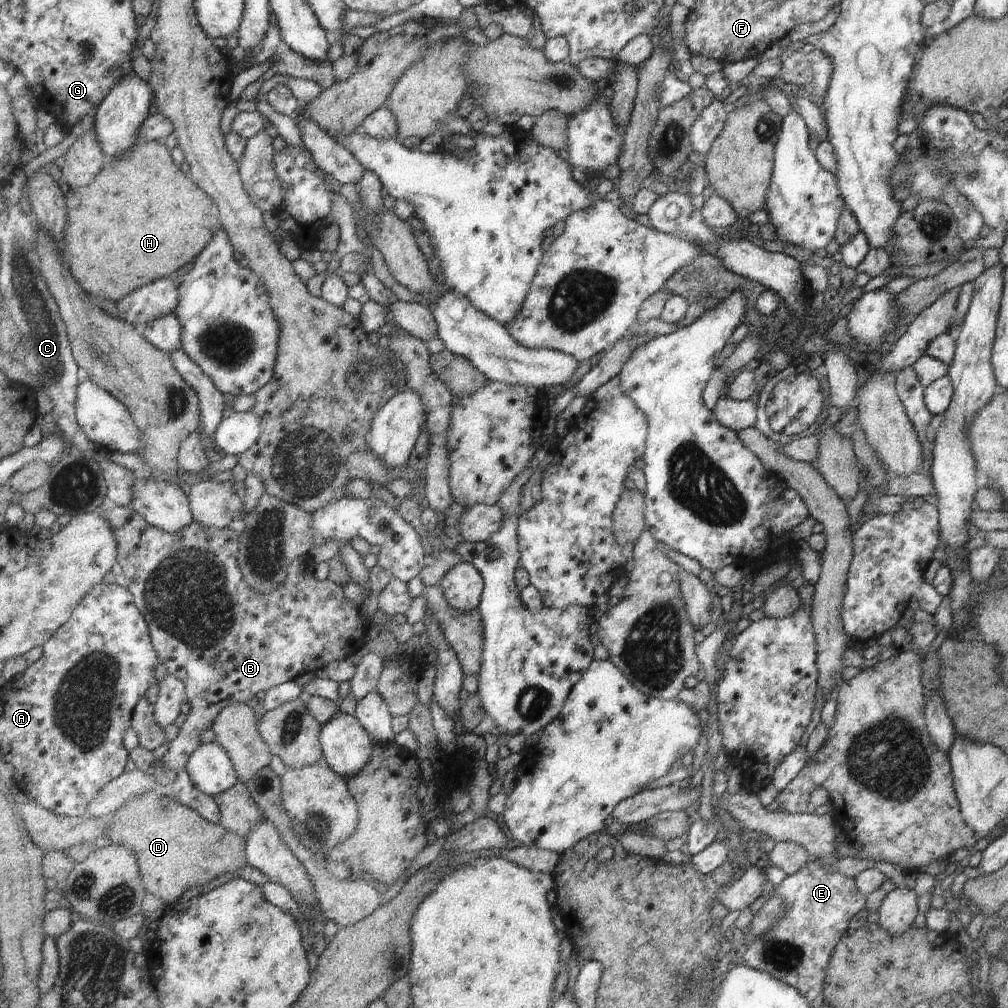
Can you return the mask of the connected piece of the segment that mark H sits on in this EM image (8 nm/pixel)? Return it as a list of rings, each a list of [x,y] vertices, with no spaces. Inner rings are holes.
[[[137,140],[137,146],[133,148],[131,156],[115,156],[110,158],[107,166],[99,172],[97,178],[89,184],[81,188],[69,188],[66,194],[67,210],[67,228],[65,228],[65,256],[67,256],[67,264],[72,271],[72,275],[82,284],[82,287],[91,294],[91,296],[99,296],[105,300],[123,300],[135,290],[141,290],[148,284],[153,284],[162,278],[172,277],[177,270],[181,270],[183,266],[187,266],[191,260],[196,260],[202,250],[211,242],[215,230],[223,229],[221,226],[221,218],[219,208],[215,204],[215,200],[211,200],[211,196],[191,178],[189,173],[184,173],[179,168],[179,164],[173,162],[171,150],[163,144],[161,140]]]

